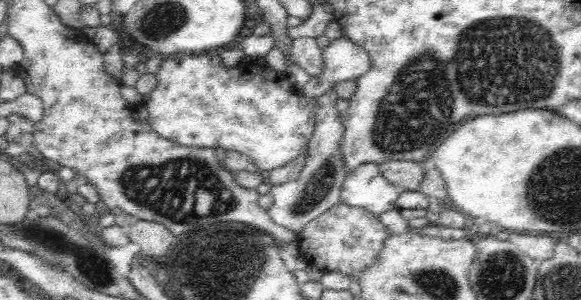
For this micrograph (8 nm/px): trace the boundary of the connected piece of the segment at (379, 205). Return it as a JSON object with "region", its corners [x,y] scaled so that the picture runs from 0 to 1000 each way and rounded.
{"region":[[[647,543],[628,547],[596,587],[587,623],[587,677],[647,717],[682,690],[678,667],[688,637],[657,583],[654,563]]]}

